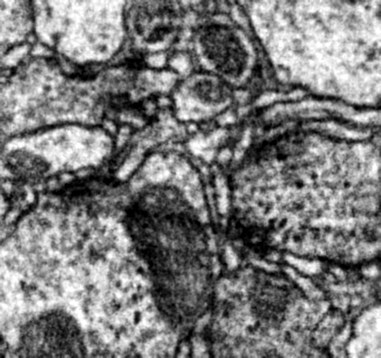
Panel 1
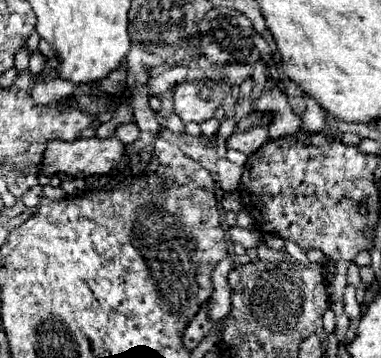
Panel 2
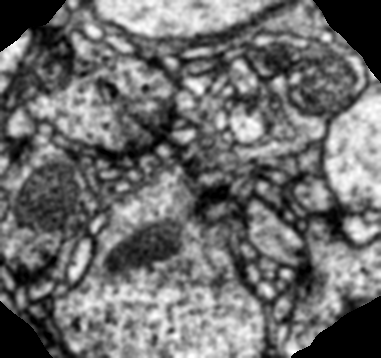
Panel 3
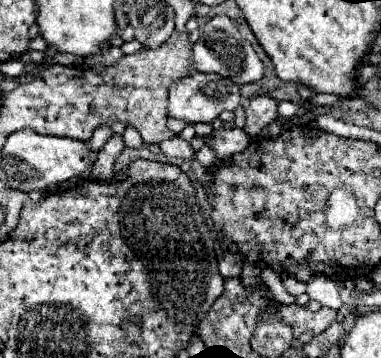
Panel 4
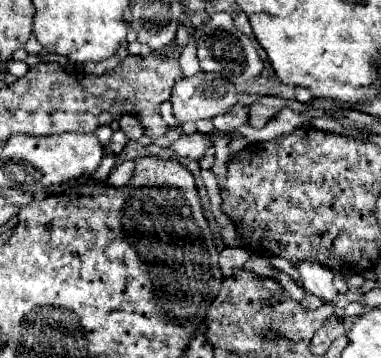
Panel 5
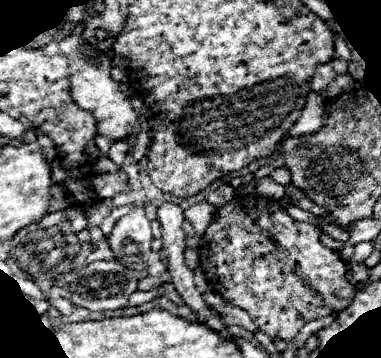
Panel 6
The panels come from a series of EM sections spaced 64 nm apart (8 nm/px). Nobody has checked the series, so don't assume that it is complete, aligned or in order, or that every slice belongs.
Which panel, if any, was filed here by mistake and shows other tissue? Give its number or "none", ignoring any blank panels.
none

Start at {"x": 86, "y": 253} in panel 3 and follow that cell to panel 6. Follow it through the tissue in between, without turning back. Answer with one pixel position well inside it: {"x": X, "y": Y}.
{"x": 325, "y": 74}

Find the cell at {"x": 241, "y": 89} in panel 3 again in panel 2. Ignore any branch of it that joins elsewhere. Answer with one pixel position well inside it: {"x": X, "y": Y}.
{"x": 233, "y": 74}

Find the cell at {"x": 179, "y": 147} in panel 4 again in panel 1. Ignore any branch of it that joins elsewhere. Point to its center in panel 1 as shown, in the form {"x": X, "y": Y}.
{"x": 203, "y": 146}

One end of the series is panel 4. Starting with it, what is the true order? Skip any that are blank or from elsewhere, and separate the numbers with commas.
4, 5, 1, 6, 2, 3

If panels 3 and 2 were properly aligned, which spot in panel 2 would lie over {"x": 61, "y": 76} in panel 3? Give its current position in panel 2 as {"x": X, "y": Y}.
{"x": 350, "y": 204}

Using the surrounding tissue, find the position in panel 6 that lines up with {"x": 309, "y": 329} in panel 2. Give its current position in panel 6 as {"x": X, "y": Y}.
{"x": 375, "y": 186}

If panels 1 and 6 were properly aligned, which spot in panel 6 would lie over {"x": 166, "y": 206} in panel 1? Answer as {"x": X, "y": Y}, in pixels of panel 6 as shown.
{"x": 193, "y": 139}

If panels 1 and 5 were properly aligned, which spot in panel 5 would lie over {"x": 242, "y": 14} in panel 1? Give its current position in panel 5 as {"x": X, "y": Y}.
{"x": 244, "y": 16}

